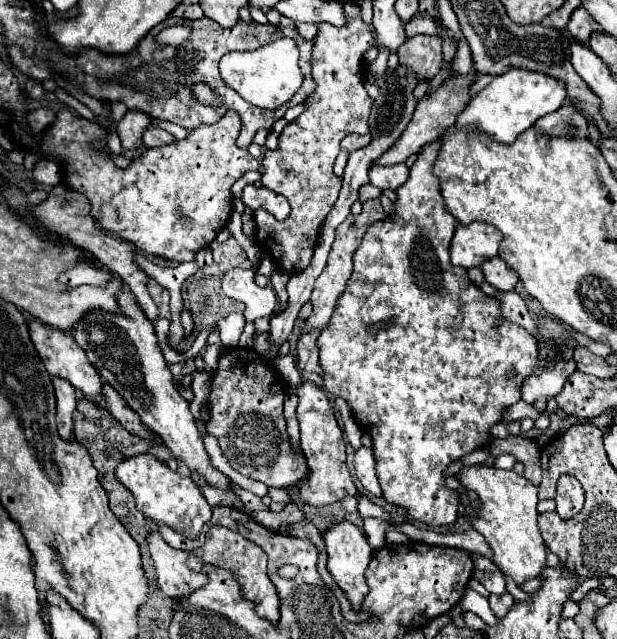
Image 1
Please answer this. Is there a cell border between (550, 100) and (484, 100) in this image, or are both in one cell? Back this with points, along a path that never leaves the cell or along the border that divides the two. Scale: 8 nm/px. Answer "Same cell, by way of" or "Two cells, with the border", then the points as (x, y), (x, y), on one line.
Same cell, by way of (550, 102), (492, 104)

